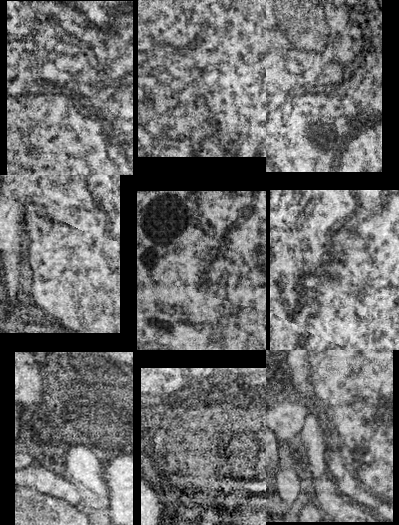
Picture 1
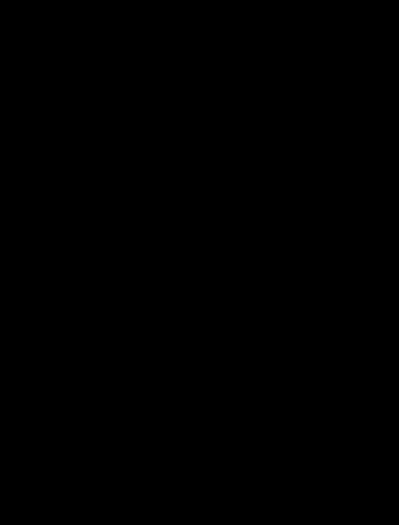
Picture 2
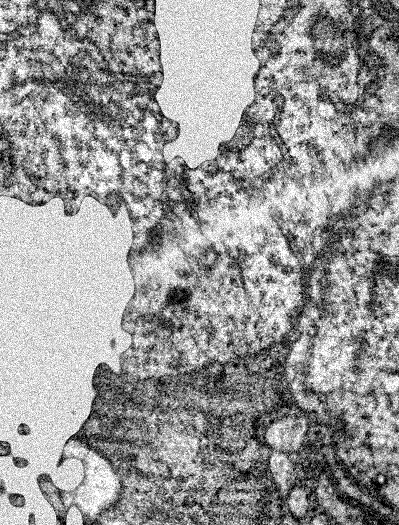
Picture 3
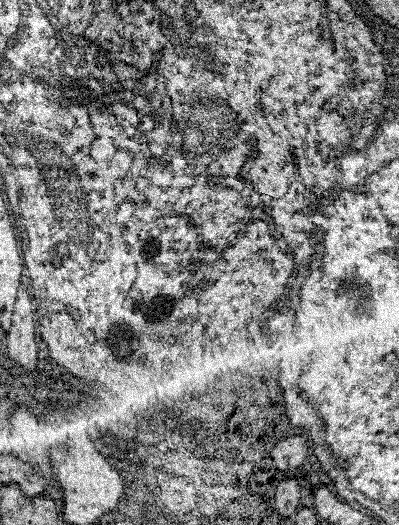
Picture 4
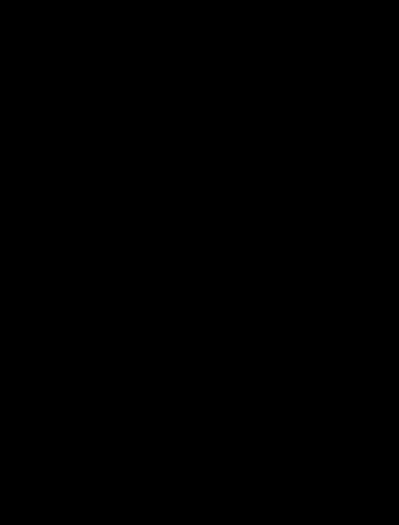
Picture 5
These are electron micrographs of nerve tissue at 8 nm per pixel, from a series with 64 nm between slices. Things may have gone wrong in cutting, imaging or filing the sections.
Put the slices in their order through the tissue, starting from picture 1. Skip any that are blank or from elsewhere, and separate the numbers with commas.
1, 3, 4

